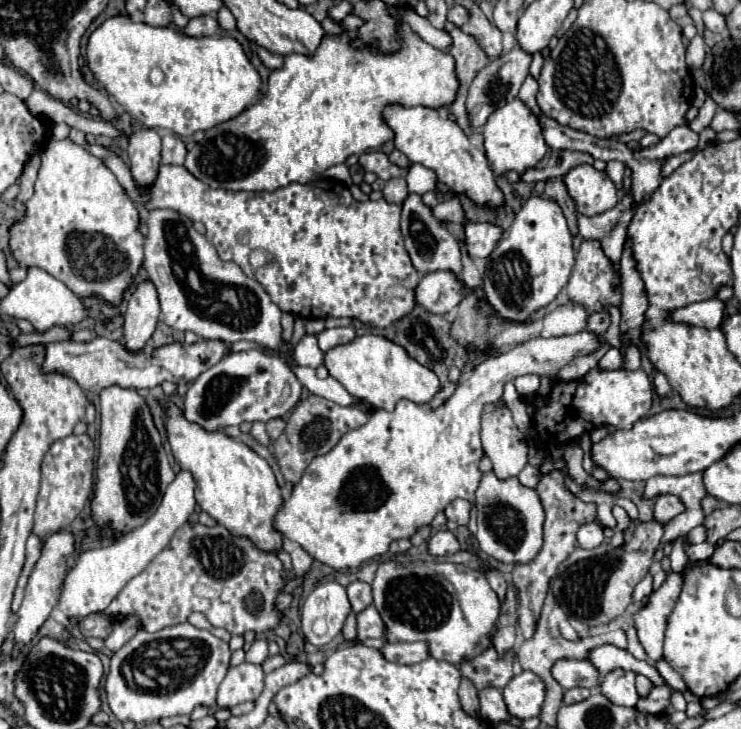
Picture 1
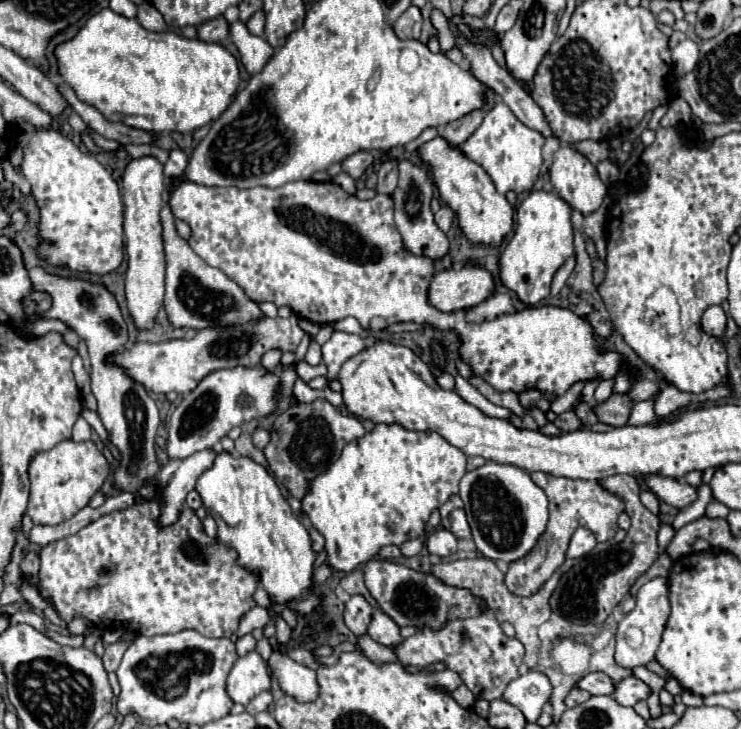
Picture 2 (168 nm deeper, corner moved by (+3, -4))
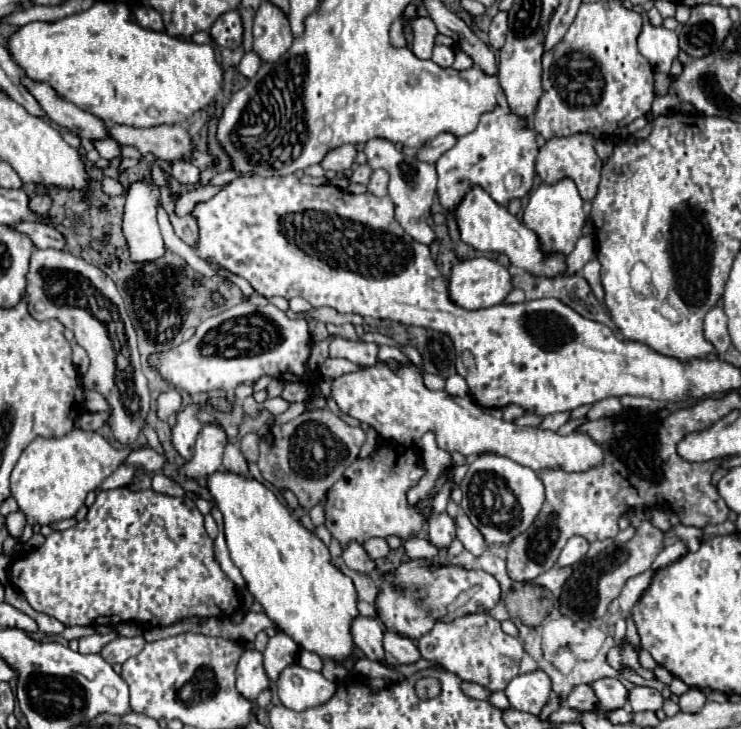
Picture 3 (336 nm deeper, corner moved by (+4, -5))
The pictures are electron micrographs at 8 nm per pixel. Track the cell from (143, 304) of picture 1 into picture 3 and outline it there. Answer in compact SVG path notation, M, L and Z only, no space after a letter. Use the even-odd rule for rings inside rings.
M147 174L127 190L127 204L123 216L123 234L135 262L157 260L165 254L163 238L157 224L159 188Z

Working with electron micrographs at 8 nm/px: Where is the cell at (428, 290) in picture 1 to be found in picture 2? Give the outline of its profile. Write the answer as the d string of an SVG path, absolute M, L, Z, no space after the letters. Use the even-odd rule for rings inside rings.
M464 265L460 269L444 269L444 271L436 273L434 279L430 281L430 287L428 287L428 301L438 311L452 313L452 311L460 311L460 309L468 309L468 307L478 305L480 301L484 301L492 295L492 289L494 289L494 281L486 269Z

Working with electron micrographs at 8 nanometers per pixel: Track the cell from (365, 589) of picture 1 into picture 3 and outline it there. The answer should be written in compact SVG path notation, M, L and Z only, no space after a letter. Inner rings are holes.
M359 616L353 620L351 634L355 640L355 646L369 658L377 662L385 662L385 650L383 650L383 628L375 618Z

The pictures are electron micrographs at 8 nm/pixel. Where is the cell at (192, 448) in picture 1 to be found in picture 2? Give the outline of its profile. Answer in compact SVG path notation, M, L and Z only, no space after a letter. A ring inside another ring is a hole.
M220 451L214 465L198 477L196 491L202 497L206 513L218 523L218 539L238 551L238 563L242 567L254 569L260 575L260 583L272 601L288 603L290 609L300 613L312 613L320 601L310 591L316 553L312 551L306 527L290 509L274 477L250 457L234 457Z

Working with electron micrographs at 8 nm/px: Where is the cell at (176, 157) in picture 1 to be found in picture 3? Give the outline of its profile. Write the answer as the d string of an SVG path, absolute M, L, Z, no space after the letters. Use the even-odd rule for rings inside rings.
M177 162L171 166L171 176L181 184L197 184L201 170L189 162Z

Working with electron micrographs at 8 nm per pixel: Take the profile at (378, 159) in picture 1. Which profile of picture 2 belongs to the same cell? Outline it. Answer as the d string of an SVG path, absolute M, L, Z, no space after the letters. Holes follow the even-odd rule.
M358 151L358 153L350 155L350 157L346 157L346 161L342 161L342 169L344 169L350 177L358 179L358 177L362 177L362 175L366 173L366 169L368 169L372 163L374 163L372 153L368 153L368 151Z

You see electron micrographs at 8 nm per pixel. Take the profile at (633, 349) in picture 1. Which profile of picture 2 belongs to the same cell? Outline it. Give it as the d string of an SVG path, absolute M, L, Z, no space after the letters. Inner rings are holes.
M612 379L600 381L600 385L598 385L598 389L596 389L596 395L594 395L596 401L606 401L606 399L610 397L612 389L614 389L614 381L612 381Z

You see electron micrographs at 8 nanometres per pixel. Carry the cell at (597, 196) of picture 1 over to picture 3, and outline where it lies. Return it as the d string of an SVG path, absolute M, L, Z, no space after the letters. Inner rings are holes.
M579 132L573 136L555 136L547 140L537 154L535 170L543 182L557 182L557 178L573 178L577 182L577 190L581 190L581 198L587 202L597 194L597 182L601 180L601 158L595 152L595 138L587 132Z

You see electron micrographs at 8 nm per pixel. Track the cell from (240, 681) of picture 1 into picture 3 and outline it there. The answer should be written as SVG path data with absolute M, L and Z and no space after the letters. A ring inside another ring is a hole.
M255 648L245 650L237 664L237 690L245 698L255 700L265 686L269 686L269 678L263 670L263 654Z

